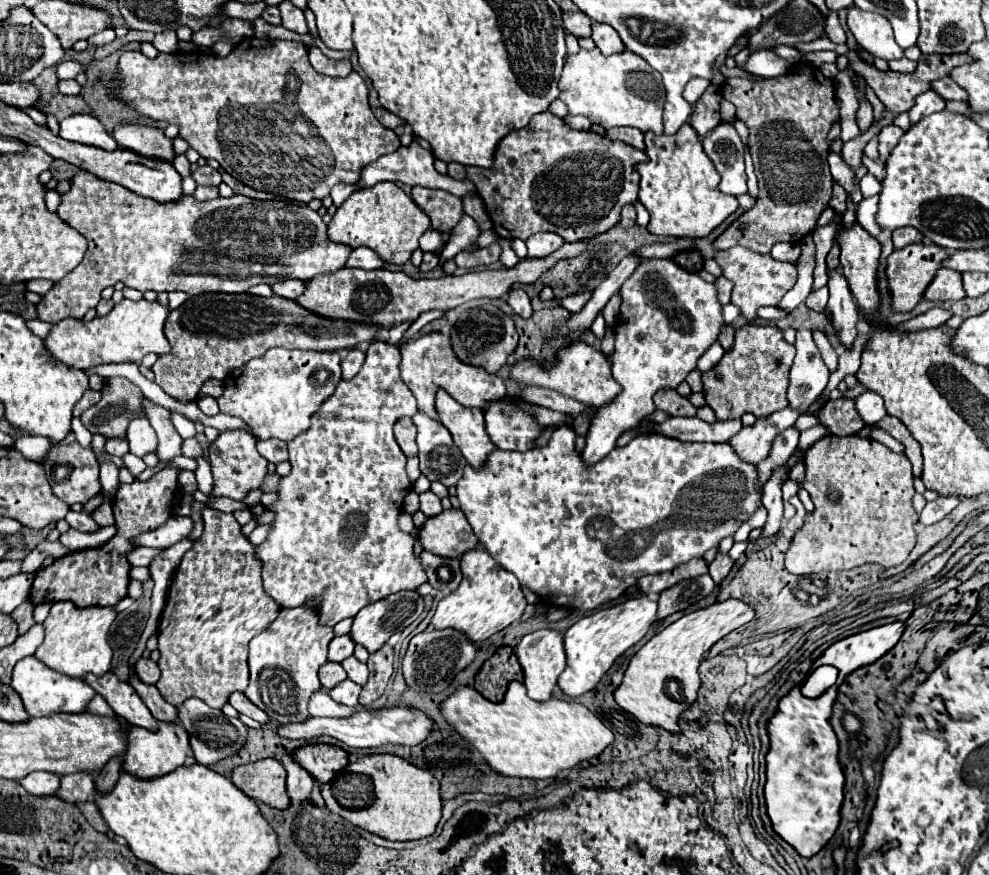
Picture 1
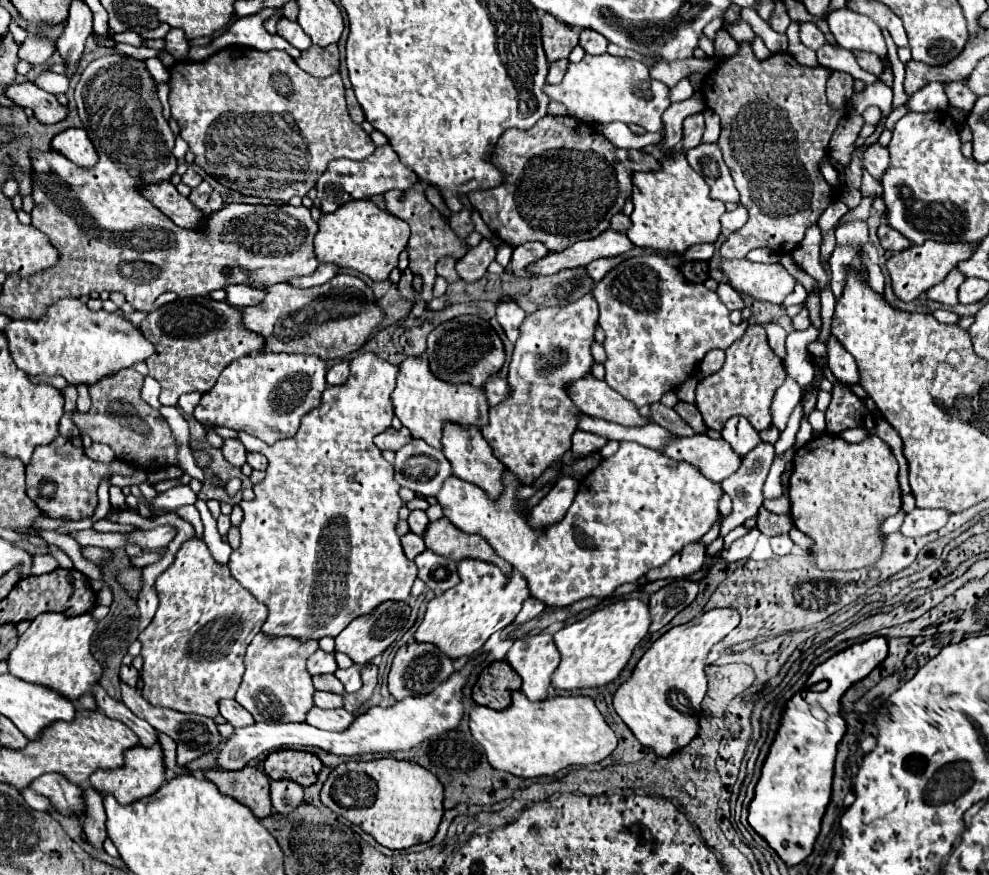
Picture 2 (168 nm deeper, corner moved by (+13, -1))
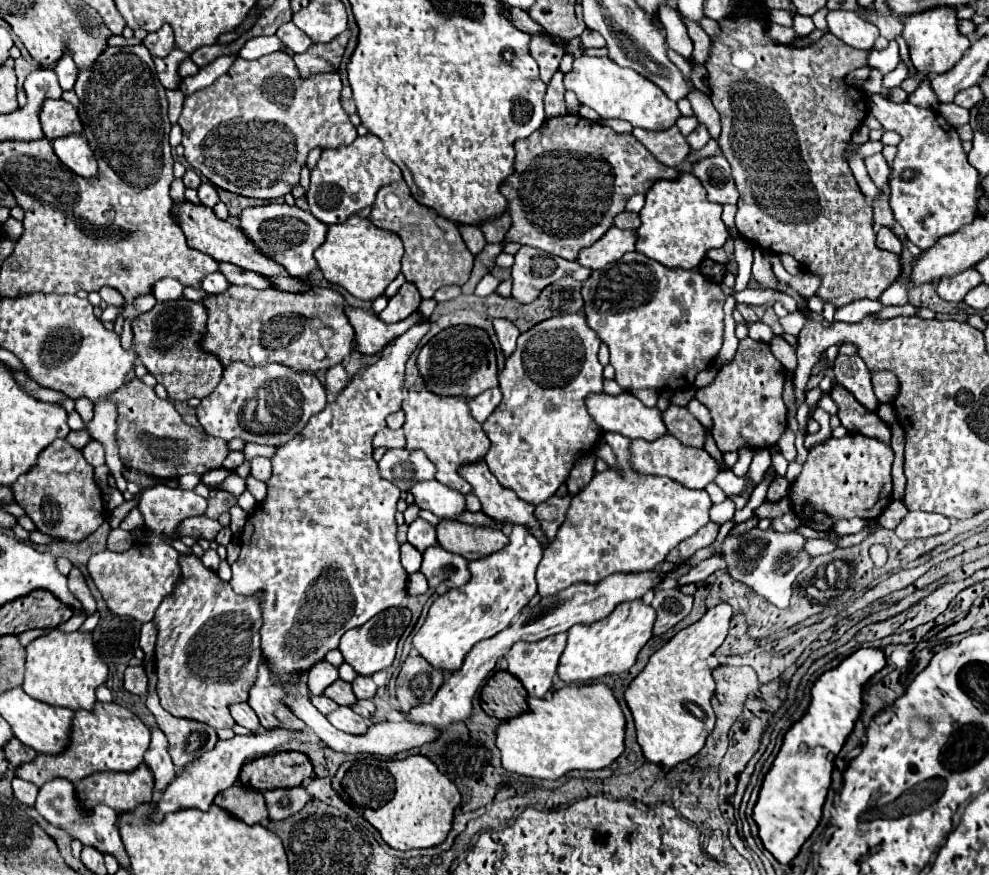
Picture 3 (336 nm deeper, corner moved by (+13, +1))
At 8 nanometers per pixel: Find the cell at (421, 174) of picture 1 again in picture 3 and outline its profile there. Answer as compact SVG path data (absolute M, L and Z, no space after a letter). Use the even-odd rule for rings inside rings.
M374 134L358 136L354 144L340 146L336 150L324 150L318 166L310 172L310 190L306 198L310 202L310 212L324 224L344 222L350 214L372 206L376 192L396 180L404 180L400 168L384 156L384 144Z

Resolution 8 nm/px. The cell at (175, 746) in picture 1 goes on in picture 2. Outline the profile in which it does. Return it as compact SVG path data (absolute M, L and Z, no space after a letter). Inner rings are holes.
M136 746L136 748L128 750L128 754L124 754L124 756L126 756L124 758L126 762L124 762L122 770L96 770L96 774L90 776L92 788L98 790L100 794L112 794L120 804L132 804L132 802L138 802L142 798L156 794L166 780L164 758L162 758L160 746L152 746L152 748Z

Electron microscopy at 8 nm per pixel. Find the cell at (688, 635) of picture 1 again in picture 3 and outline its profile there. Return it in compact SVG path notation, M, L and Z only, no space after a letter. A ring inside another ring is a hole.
M728 604L710 608L698 622L676 632L658 652L654 652L644 670L628 684L624 700L632 712L638 744L648 762L662 764L664 770L670 770L692 758L704 746L716 720L710 706L714 694L712 670L704 662L724 642L732 616Z

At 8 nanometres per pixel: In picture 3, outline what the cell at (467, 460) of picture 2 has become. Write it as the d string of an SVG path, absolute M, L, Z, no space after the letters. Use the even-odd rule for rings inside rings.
M480 460L480 464L464 464L464 468L460 468L460 474L464 480L468 480L468 484L472 484L472 494L478 496L482 512L506 524L530 526L532 532L544 540L544 534L538 530L538 522L532 514L534 508L526 500L520 500L520 496L514 496L510 488L504 488L492 476L484 460Z

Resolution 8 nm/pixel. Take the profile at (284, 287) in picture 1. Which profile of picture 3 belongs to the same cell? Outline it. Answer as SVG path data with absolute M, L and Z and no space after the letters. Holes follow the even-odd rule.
M220 272L210 274L210 276L206 276L206 278L202 280L202 290L206 290L208 294L220 294L220 292L228 290L228 286L230 286L230 282L228 282L226 276L220 274Z

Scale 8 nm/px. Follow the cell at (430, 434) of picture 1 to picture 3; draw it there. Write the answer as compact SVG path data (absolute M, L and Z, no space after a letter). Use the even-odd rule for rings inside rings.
M392 448L386 450L386 454L378 464L380 464L380 474L404 492L412 488L412 484L432 480L436 476L436 466L420 450Z

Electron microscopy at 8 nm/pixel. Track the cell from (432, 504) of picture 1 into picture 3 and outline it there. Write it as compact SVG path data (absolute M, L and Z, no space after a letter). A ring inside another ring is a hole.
M416 518L408 528L408 542L414 544L420 552L424 552L428 546L436 546L434 526L422 518Z

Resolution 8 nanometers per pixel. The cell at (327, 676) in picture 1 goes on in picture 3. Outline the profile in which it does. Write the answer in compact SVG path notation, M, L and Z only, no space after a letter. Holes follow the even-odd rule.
M336 680L336 682L332 682L326 690L324 690L324 694L328 696L328 698L332 698L334 702L338 702L340 706L350 706L350 704L354 704L356 702L356 696L354 696L354 692L352 692L352 686L350 686L350 682L344 682L344 680Z

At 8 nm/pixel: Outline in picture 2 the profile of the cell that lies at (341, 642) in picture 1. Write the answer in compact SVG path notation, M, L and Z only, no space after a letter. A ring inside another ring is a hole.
M316 650L310 658L308 658L308 672L312 676L320 676L320 674L334 674L338 670L334 654Z

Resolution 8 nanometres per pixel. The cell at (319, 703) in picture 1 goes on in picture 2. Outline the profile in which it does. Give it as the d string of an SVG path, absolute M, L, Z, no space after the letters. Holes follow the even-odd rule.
M314 706L310 712L308 712L308 718L306 722L316 726L316 728L322 728L322 730L346 730L352 722L354 722L354 714L350 714L348 710L344 708L338 708L338 710L320 710L318 706Z

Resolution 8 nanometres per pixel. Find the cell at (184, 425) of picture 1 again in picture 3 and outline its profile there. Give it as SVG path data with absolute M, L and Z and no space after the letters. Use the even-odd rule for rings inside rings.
M146 374L142 380L132 378L122 388L112 392L112 396L100 400L116 404L116 442L122 464L156 478L180 478L184 474L204 474L212 468L220 468L228 456L226 440L200 434L180 418L170 400L160 400L146 384L154 388L158 382L150 374Z

